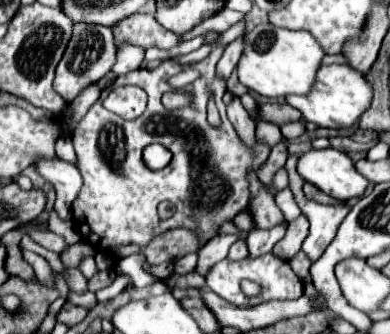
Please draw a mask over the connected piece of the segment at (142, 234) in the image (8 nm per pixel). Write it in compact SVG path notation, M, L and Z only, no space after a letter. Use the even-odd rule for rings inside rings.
M208 57L188 67L196 69L200 77L186 85L182 91L190 93L190 105L168 111L162 105L162 95L174 91L168 79L186 69L174 59L160 63L156 69L136 69L126 77L118 77L116 85L138 85L148 93L148 107L144 115L134 121L126 121L108 109L102 107L100 99L88 109L88 113L78 121L72 143L76 151L76 169L82 175L82 187L78 197L72 203L72 215L80 235L90 241L96 249L112 251L118 245L146 245L158 233L164 233L174 227L194 229L202 241L210 241L218 235L218 225L222 221L232 221L240 213L248 199L248 169L260 167L270 149L256 143L254 149L248 149L238 139L232 123L226 117L226 107L222 103L224 87L214 83L216 57ZM214 97L220 111L220 125L214 127L206 119L206 105ZM150 143L160 143L170 147L172 161L162 171L150 171L142 163L142 149ZM170 201L176 211L170 219L160 219L158 203Z

